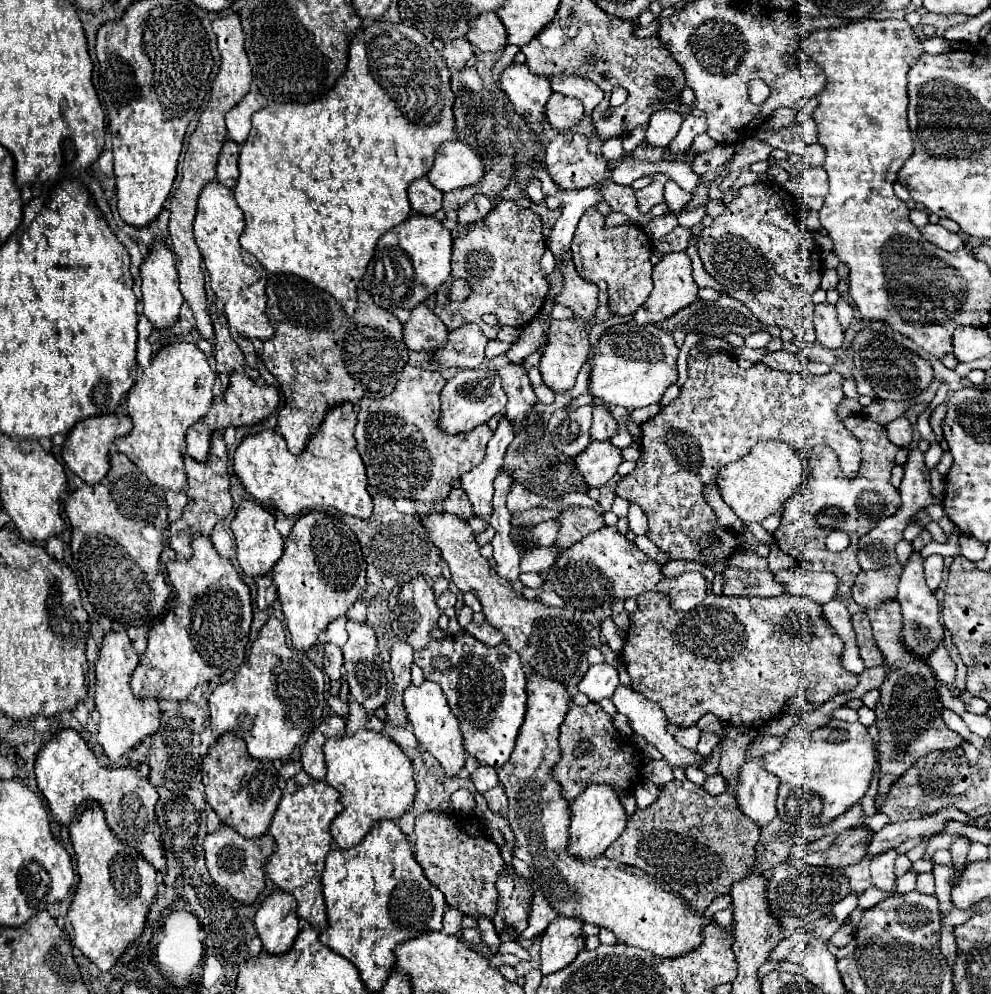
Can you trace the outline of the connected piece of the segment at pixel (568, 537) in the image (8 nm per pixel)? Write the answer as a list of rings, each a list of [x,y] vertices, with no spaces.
[[[565,508],[557,520],[561,524],[559,538],[555,542],[559,552],[569,548],[571,544],[579,542],[583,536],[605,526],[603,516],[591,508]]]

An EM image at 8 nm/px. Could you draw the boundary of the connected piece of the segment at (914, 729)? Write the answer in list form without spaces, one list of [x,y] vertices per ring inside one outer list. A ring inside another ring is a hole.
[[[889,600],[883,604],[883,608],[867,610],[867,616],[871,620],[873,636],[877,646],[881,648],[885,656],[885,664],[891,668],[891,674],[881,686],[881,698],[877,704],[877,728],[879,728],[879,794],[875,800],[875,806],[881,808],[887,792],[891,786],[921,758],[935,750],[955,748],[963,742],[963,738],[955,732],[951,732],[943,720],[943,704],[937,694],[939,680],[935,678],[933,670],[925,664],[925,660],[915,658],[909,650],[899,644],[899,630],[901,630],[901,606],[897,600]]]

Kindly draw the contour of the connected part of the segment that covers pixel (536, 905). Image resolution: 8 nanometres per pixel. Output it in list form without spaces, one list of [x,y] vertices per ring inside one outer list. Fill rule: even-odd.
[[[535,890],[535,894],[533,894],[533,910],[531,910],[531,916],[529,916],[529,926],[521,934],[521,938],[533,938],[537,934],[543,934],[545,928],[555,920],[555,916],[557,916],[557,912],[547,904],[543,892]]]

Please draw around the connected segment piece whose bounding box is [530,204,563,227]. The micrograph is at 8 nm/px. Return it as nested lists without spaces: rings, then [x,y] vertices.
[[[533,204],[530,209],[539,215],[543,225],[549,225],[549,227],[552,227],[561,215],[563,208],[562,206],[559,206],[556,210],[550,211],[544,205],[540,205],[539,207],[539,205]]]

